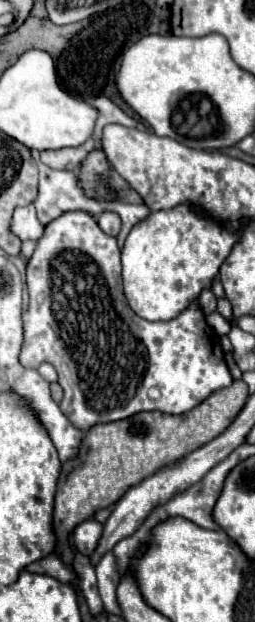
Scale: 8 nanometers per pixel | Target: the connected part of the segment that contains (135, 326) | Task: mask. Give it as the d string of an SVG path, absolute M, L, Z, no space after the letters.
M69 211L63 213L61 217L57 217L55 221L51 221L45 227L43 237L37 241L37 249L31 255L29 263L27 263L27 293L29 293L29 309L23 315L23 323L25 323L25 341L23 341L23 349L21 349L21 363L25 367L33 367L37 369L43 361L49 361L59 375L59 385L63 387L63 401L61 411L67 415L67 419L81 431L93 427L95 423L109 423L109 421L119 421L119 419L127 419L139 411L161 411L161 413L171 413L171 415L181 415L191 411L193 407L197 407L201 401L205 401L213 391L223 389L227 385L233 383L233 377L229 373L229 367L225 363L223 357L223 349L219 345L219 335L215 335L215 331L207 325L205 315L199 307L199 303L195 301L189 309L185 309L179 317L171 319L171 321L145 321L139 315L135 315L131 311L131 307L127 305L127 299L123 295L123 287L121 287L121 253L117 247L117 241L109 235L105 235L97 221L83 211Z

